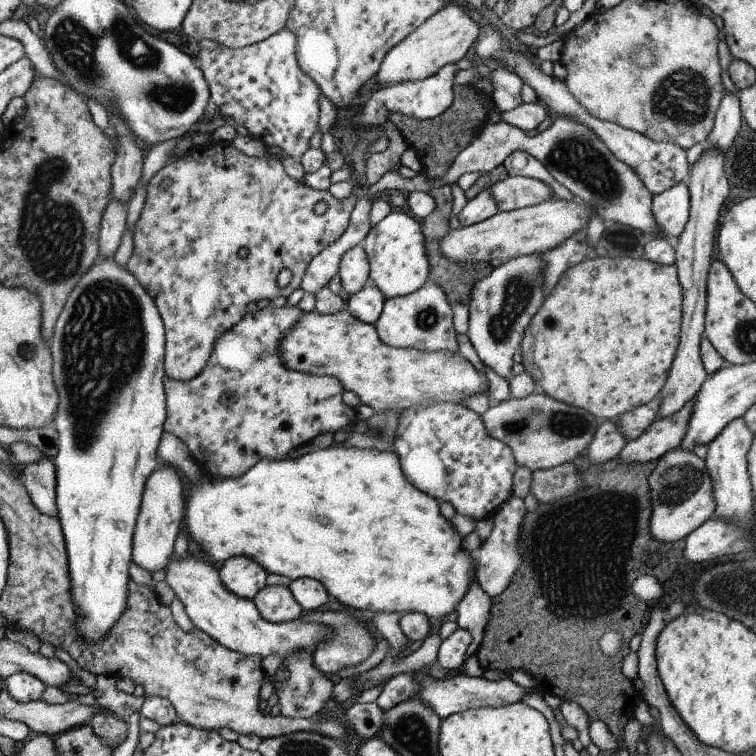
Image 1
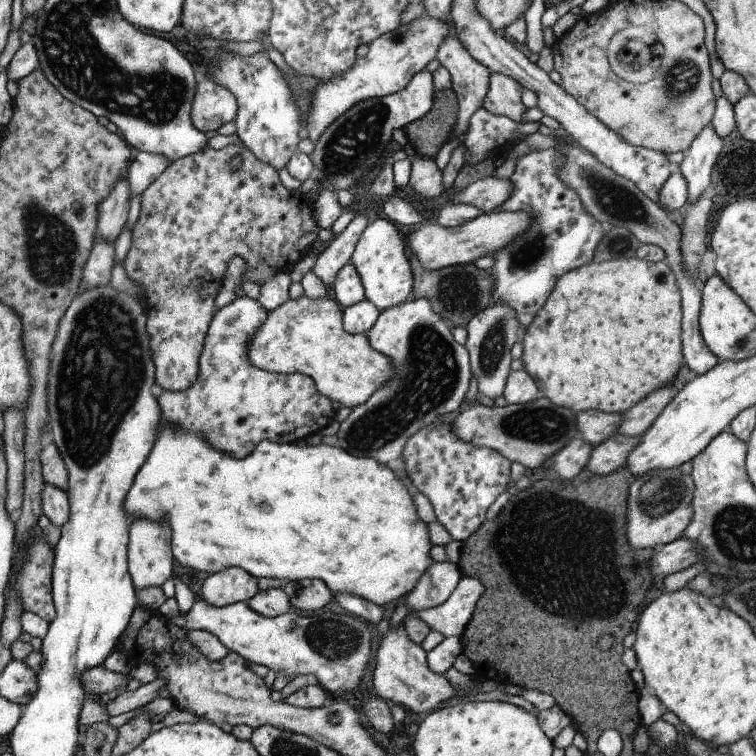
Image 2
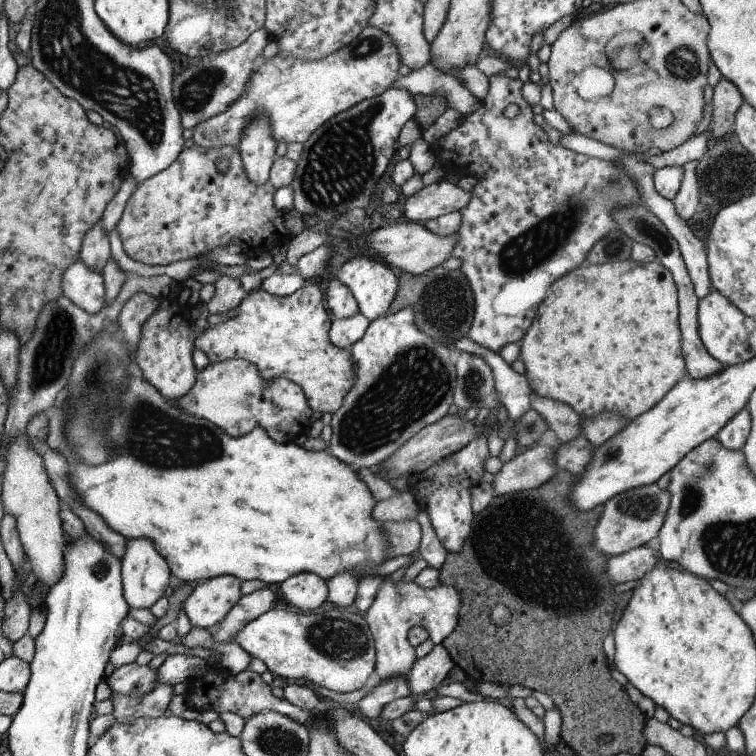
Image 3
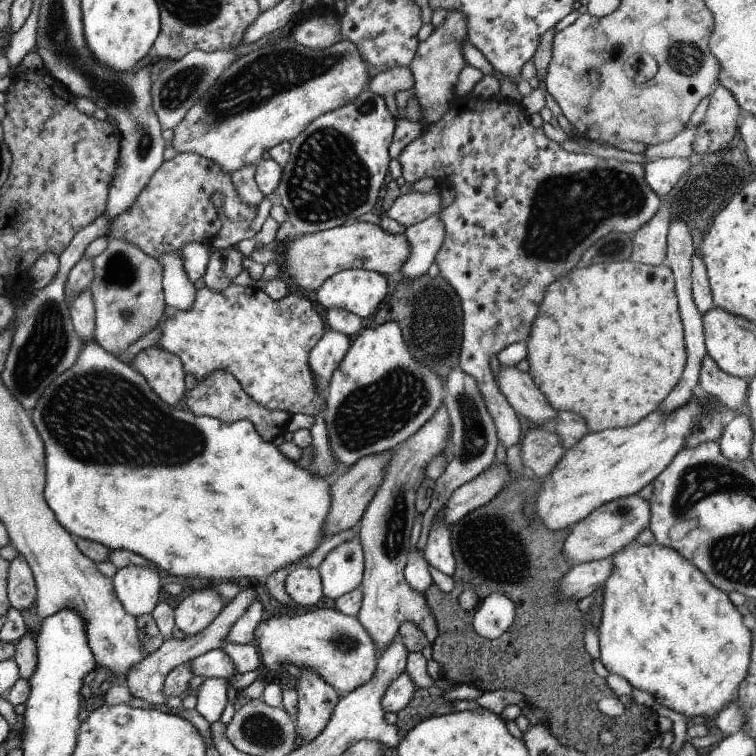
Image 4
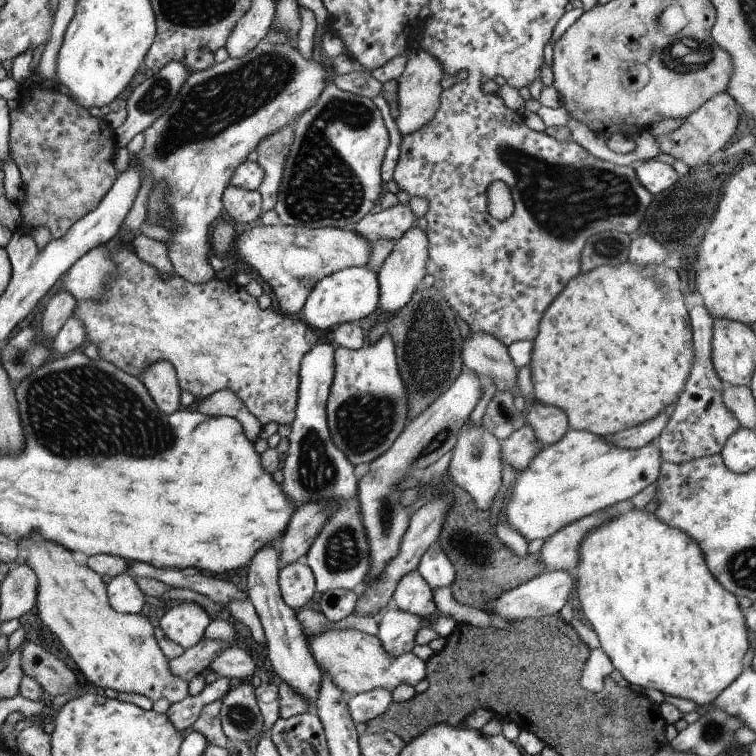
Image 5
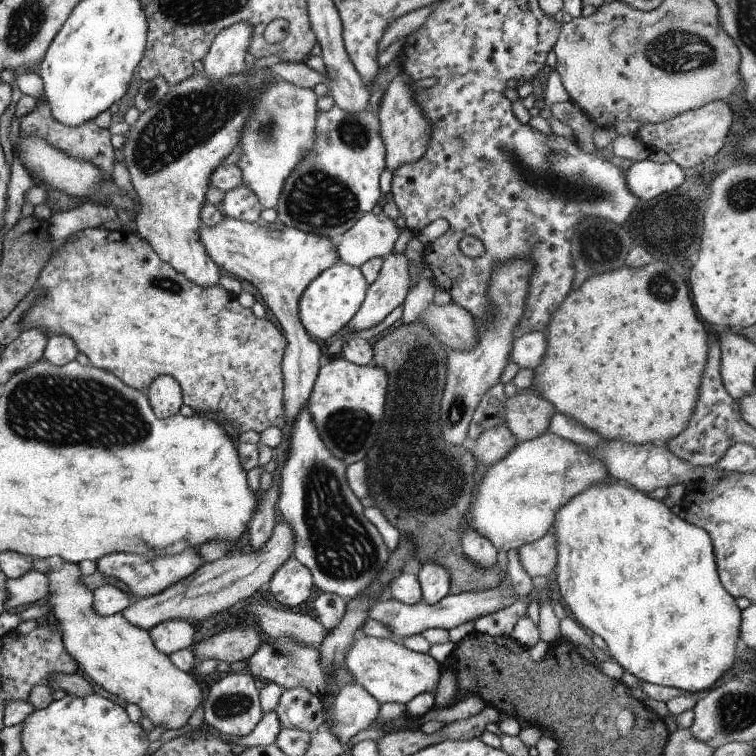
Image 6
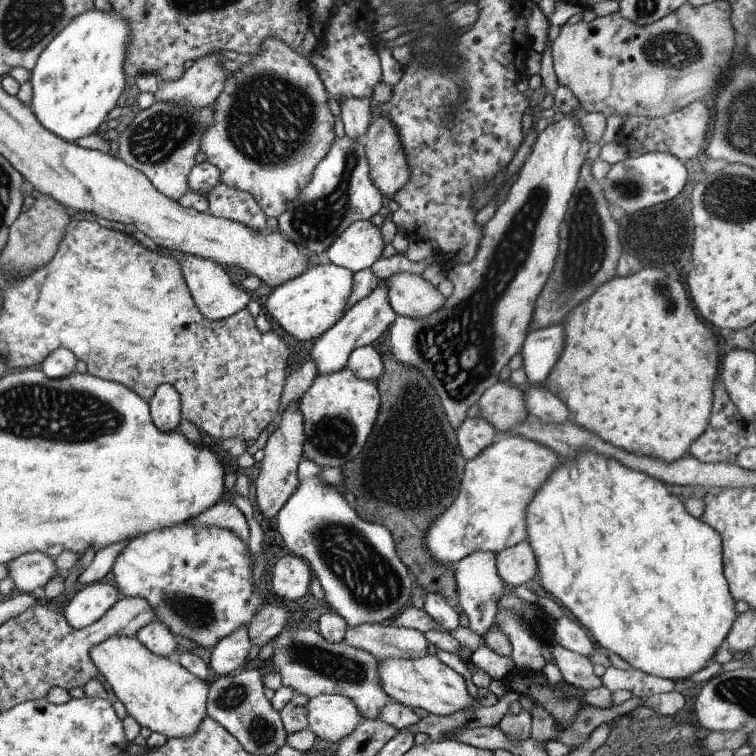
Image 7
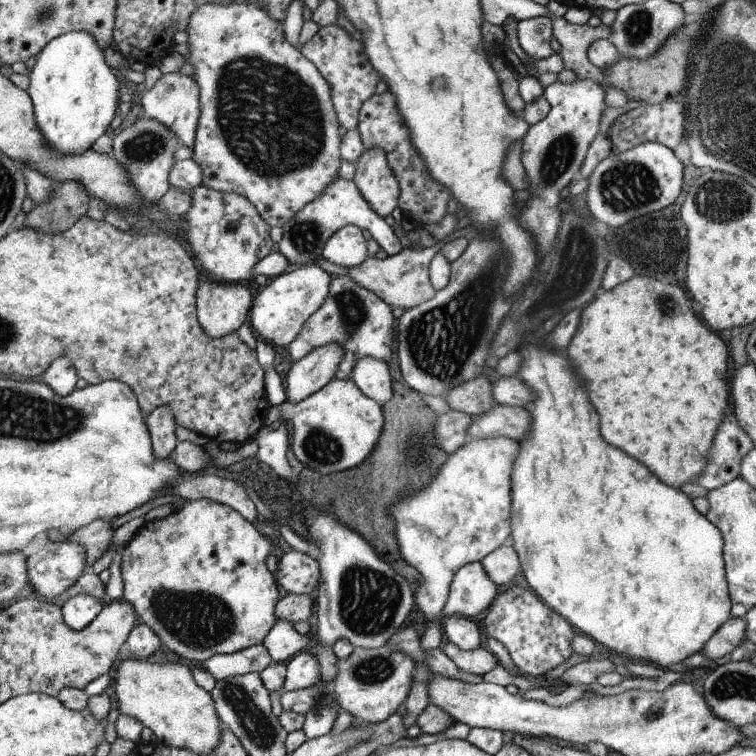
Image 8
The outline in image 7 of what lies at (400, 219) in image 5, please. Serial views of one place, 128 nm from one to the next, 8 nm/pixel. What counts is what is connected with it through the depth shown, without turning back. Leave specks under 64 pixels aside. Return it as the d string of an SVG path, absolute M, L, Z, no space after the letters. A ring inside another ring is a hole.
M357 221L342 232L325 251L323 259L354 274L370 269L382 257L385 246L380 229L372 226L370 221Z

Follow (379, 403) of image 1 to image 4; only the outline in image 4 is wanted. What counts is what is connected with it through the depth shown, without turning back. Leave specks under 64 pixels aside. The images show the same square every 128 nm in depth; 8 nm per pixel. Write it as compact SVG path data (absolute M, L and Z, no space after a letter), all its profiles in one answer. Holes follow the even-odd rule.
M232 285L228 286L228 288L224 288L222 292L214 292L214 290L204 287L196 291L196 300L194 300L194 304L192 304L190 310L184 310L184 312L182 312L182 310L172 310L168 308L167 312L162 314L162 318L160 318L158 326L156 326L156 328L162 330L162 334L160 334L160 338L158 338L157 346L160 346L162 350L168 350L168 352L176 354L176 356L182 360L182 364L184 364L184 372L190 374L190 376L194 376L197 383L202 382L206 376L210 376L210 374L216 372L216 370L226 370L226 372L230 372L230 374L240 382L240 386L242 386L244 392L246 392L256 404L260 404L260 406L264 406L264 408L268 408L268 410L284 410L284 412L290 412L292 415L322 415L326 410L326 392L322 392L322 394L316 392L314 376L312 376L312 370L310 370L310 366L308 366L308 354L310 354L310 350L313 350L314 346L320 342L320 339L325 333L324 322L316 311L315 304L314 298L297 289L291 290L284 298L280 298L280 300L272 300L272 298L258 286Z

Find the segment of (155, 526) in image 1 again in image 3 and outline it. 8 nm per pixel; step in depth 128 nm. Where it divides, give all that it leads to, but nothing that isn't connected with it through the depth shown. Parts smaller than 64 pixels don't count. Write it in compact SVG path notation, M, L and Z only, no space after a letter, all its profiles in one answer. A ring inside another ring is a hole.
M148 540L144 542L128 542L126 556L122 558L122 582L125 588L126 602L130 609L150 608L160 597L164 597L164 592L168 586L172 586L172 572L168 570L166 562L158 552L154 552L152 544Z

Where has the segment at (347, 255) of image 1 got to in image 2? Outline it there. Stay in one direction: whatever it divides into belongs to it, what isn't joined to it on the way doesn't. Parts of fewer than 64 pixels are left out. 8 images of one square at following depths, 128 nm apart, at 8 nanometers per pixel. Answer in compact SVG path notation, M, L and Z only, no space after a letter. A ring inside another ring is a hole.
M350 262L338 271L333 285L334 296L336 296L337 303L342 310L352 304L358 304L360 300L365 298L365 290L362 286L362 280L358 276L358 270Z

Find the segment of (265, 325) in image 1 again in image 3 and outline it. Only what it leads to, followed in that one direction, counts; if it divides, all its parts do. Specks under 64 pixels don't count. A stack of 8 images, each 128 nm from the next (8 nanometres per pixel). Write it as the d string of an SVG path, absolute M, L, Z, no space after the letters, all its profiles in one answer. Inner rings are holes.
M227 275L220 276L213 285L214 296L207 303L207 312L213 320L235 311L238 304L246 298L247 292L244 291L238 278ZM242 359L210 362L196 375L196 384L176 402L190 416L206 419L228 436L240 438L256 426L263 428L278 443L292 443L304 434L319 415L308 406L304 390L296 382L270 378L264 380L256 366Z

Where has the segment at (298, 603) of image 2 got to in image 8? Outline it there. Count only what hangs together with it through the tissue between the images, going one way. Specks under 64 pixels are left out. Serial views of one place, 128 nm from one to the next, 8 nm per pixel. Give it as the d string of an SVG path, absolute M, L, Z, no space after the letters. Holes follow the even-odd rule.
M290 550L280 558L276 567L277 585L290 594L308 595L318 584L318 561L304 552Z

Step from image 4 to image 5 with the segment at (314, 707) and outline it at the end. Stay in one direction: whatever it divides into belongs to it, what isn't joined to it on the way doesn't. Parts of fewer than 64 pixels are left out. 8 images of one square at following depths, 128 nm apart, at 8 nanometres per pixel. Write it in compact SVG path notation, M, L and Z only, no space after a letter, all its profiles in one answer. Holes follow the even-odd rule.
M274 542L264 544L262 550L256 552L252 562L248 564L248 574L246 574L247 598L254 605L260 618L264 636L266 636L265 654L270 659L276 674L286 684L290 684L300 696L304 696L308 700L312 712L314 712L316 700L320 696L318 692L320 692L320 686L322 686L322 674L316 660L314 660L314 654L310 650L308 636L306 636L305 630L296 618L296 611L290 608L282 598L278 584L278 554L279 552L276 552L276 548L274 548Z

